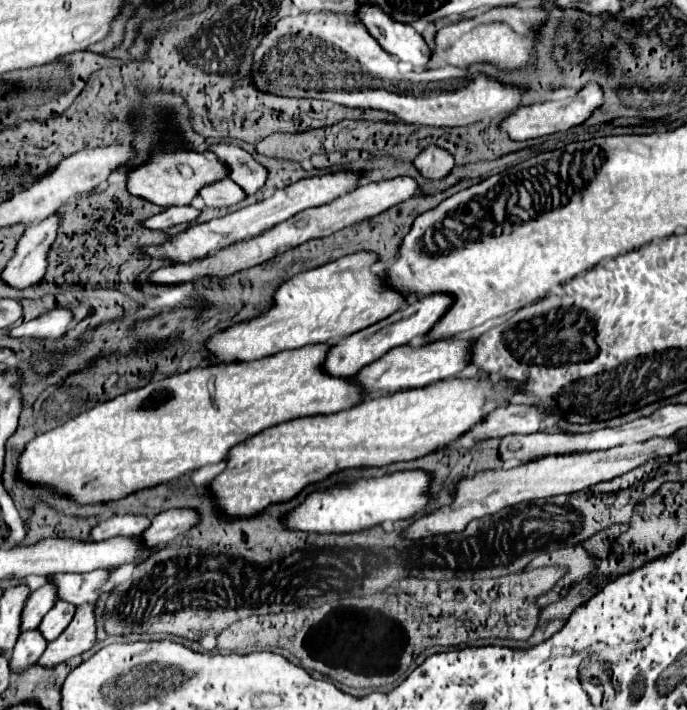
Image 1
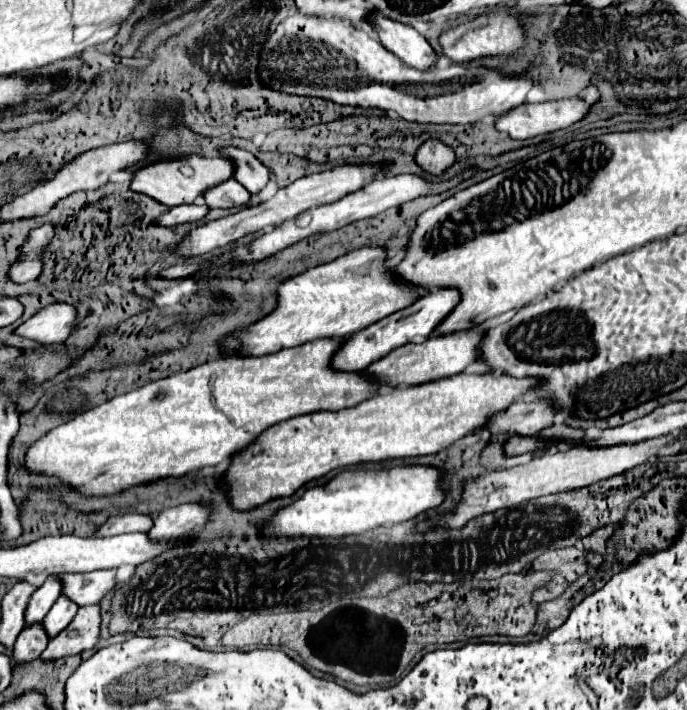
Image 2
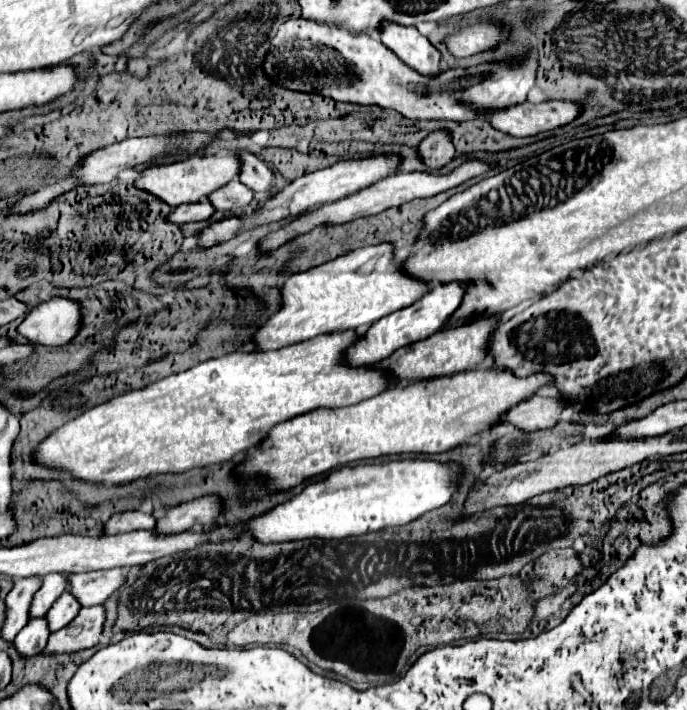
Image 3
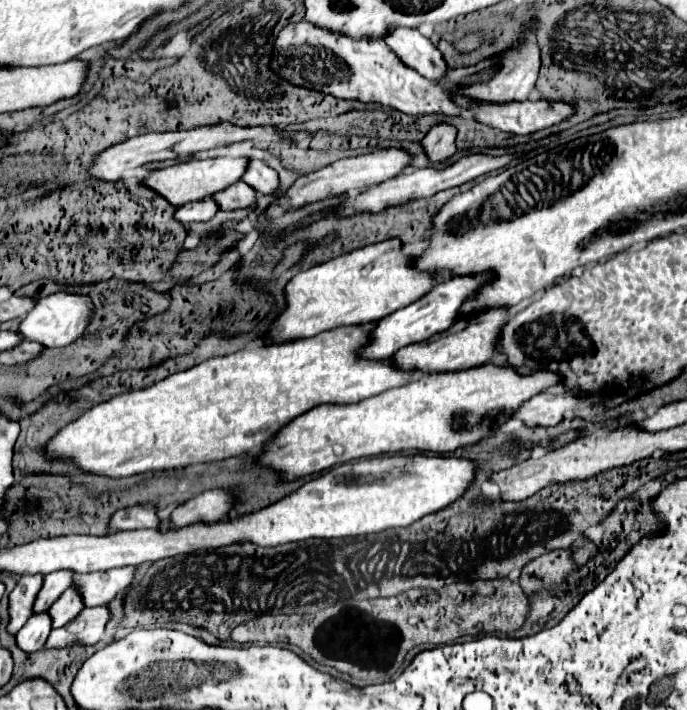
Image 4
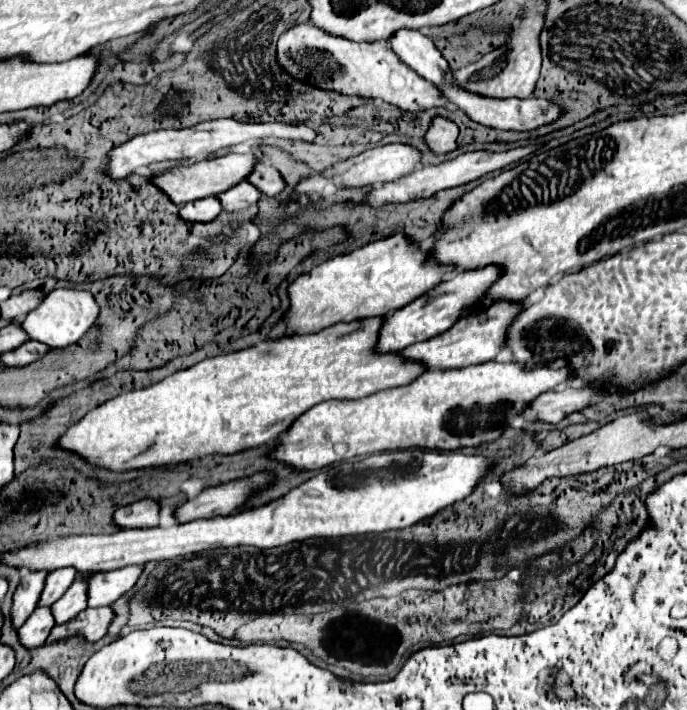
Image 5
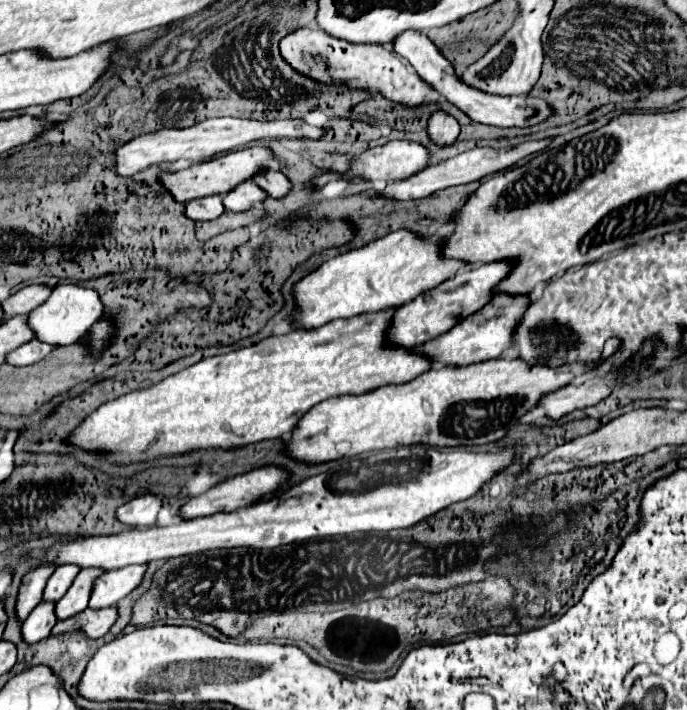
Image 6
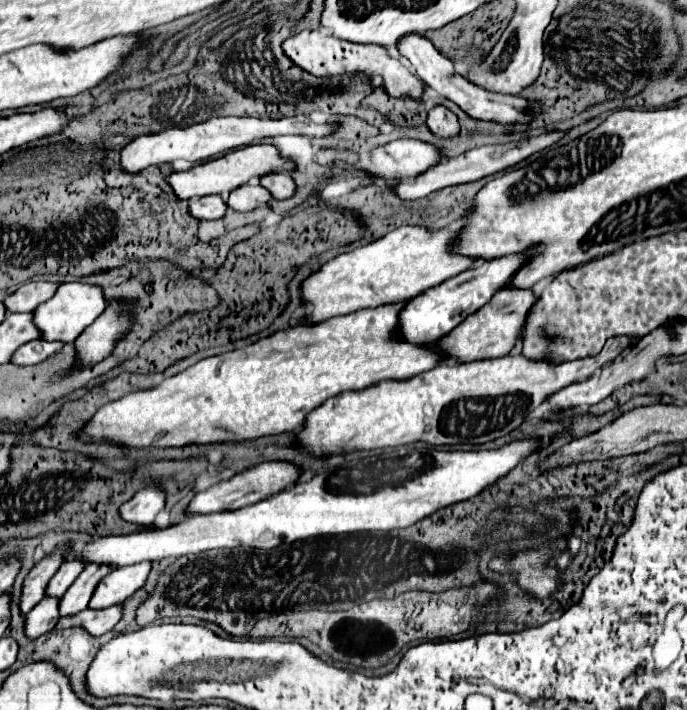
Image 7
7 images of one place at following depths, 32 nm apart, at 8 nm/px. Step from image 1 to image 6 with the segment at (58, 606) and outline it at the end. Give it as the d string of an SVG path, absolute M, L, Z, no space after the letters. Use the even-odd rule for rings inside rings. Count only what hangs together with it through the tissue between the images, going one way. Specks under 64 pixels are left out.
M84 568L76 576L76 580L68 588L68 592L56 602L56 616L58 616L58 620L70 618L70 616L82 612L84 608L88 608L88 600L90 600L90 594L92 594L92 586L94 586L94 582L102 574L104 572L100 572L100 568Z

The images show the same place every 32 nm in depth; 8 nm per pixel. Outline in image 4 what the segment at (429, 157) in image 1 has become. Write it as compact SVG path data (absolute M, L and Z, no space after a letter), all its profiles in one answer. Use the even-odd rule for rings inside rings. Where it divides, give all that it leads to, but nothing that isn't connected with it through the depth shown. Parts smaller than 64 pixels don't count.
M446 122L432 126L432 130L422 138L422 146L426 148L428 156L434 162L442 162L448 156L452 156L458 150L454 142L456 142L456 128Z

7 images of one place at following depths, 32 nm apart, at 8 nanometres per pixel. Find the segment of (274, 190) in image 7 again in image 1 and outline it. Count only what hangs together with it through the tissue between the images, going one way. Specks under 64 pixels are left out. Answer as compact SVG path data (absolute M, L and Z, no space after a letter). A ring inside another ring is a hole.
M216 144L212 146L212 152L230 168L230 178L244 188L246 194L258 192L266 180L268 170L254 160L252 154L246 150L234 146L234 144Z

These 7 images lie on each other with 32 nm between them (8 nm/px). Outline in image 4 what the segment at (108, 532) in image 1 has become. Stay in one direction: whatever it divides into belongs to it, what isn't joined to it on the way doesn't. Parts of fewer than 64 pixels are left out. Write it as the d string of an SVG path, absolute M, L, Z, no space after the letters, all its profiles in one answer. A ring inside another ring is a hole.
M136 504L130 508L122 508L114 512L110 520L112 532L118 530L136 530L136 528L158 528L160 520L156 516L156 506L146 508L144 504Z

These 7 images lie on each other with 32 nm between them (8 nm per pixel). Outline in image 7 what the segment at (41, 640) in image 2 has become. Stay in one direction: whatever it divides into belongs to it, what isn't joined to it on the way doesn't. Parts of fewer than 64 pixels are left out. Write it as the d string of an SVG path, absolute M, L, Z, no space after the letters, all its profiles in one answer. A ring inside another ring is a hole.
M44 596L44 600L40 600L40 604L36 604L36 608L32 608L32 612L28 612L26 616L26 636L38 638L54 630L56 622L60 620L58 606L60 606L60 598Z

